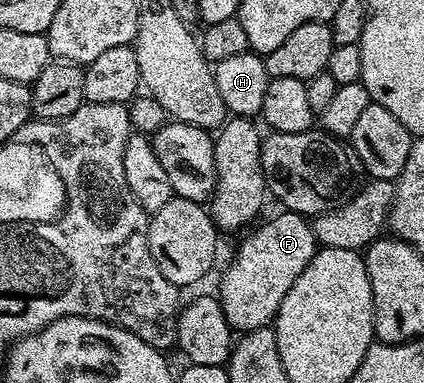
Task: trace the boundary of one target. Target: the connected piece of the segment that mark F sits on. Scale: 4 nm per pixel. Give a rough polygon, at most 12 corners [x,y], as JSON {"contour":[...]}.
{"contour":[[281,211],[241,242],[218,299],[243,334],[275,321],[318,250]]}

